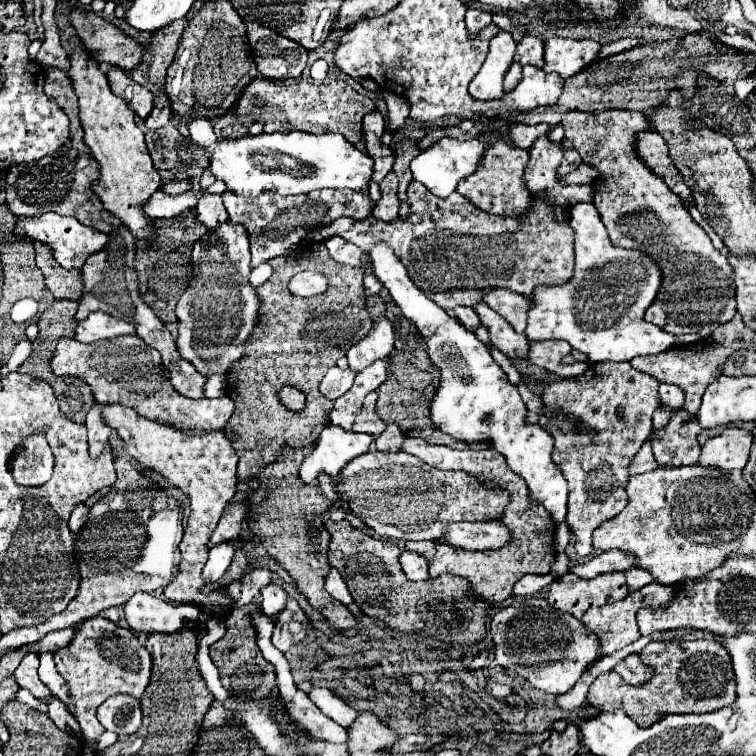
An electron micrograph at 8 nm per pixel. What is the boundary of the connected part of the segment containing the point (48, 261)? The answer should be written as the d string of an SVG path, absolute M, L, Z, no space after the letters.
M36 242L36 266L42 270L46 278L46 286L54 294L54 298L70 298L80 300L82 296L82 276L78 270L62 268L56 258L52 258L52 250L46 244Z

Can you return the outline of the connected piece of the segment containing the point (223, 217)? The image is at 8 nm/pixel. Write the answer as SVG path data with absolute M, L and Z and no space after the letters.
M204 195L196 206L196 214L198 220L210 228L216 228L228 220L221 195Z

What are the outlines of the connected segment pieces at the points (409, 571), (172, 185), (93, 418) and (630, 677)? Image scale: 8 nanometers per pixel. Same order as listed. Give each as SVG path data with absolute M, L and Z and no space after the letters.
M406 550L400 556L400 564L410 580L428 580L428 562L426 558L422 558L422 554Z
M168 180L166 184L162 184L162 190L166 194L182 194L192 190L192 182L190 180Z
M94 402L92 408L86 414L86 428L88 428L88 444L90 444L90 454L98 456L106 444L106 440L110 438L112 428L106 426L104 418L102 418L102 408L104 404Z
M630 654L626 656L620 664L616 664L612 668L616 674L622 676L622 680L630 686L642 686L644 682L648 682L654 676L654 670L650 670L650 666L646 666L644 662L640 662L638 654Z

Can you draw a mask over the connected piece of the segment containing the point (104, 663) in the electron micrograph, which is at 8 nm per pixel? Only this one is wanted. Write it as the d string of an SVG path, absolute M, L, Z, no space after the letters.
M94 616L82 622L74 634L74 642L58 650L54 660L56 670L68 684L68 696L74 706L72 714L80 724L80 732L84 738L92 742L96 742L96 738L104 732L102 724L96 718L98 706L118 692L140 698L150 682L152 672L150 652L144 646L140 646L138 636L132 630L116 626L112 620L104 616Z

